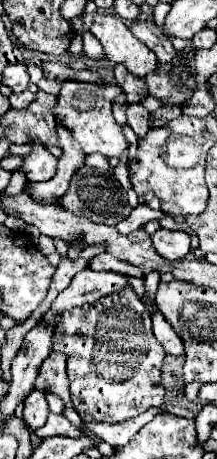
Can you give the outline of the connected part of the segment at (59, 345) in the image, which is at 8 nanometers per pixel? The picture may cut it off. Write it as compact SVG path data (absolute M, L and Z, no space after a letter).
M127 286L117 294L97 300L95 304L87 304L85 308L89 308L89 312L79 312L79 308L63 312L63 320L53 336L53 350L59 350L67 356L69 394L81 420L117 424L135 418L153 406L163 406L165 388L161 386L161 362L165 352L151 332L149 310L143 306L135 290Z

